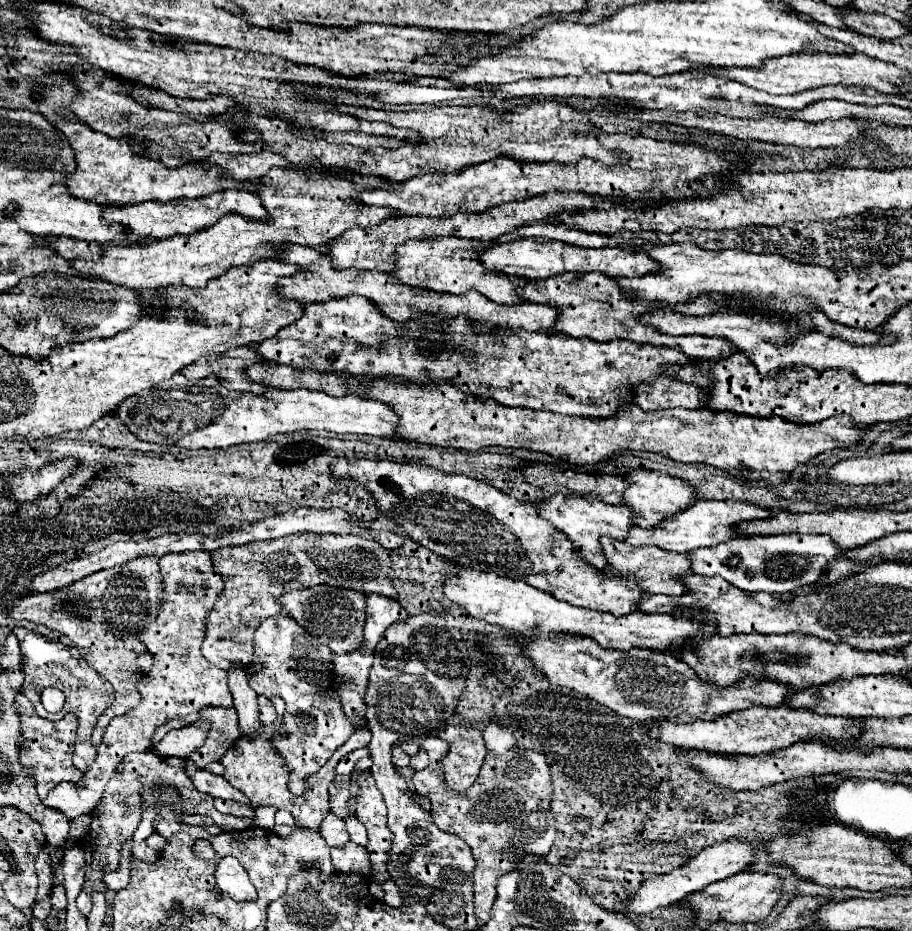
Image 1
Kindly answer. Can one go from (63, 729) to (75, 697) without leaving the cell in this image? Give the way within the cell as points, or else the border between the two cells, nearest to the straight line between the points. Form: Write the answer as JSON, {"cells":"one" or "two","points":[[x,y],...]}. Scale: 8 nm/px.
{"cells":"two","points":[[39,716],[53,721],[61,720],[69,713],[74,713],[77,716],[79,726],[73,755]]}

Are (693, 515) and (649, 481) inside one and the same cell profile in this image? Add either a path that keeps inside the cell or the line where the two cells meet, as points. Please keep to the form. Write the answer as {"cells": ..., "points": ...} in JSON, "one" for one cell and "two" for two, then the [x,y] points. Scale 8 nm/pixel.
{"cells":"two","points":[[634,525],[645,529],[657,528],[664,520],[685,510],[697,499]]}

